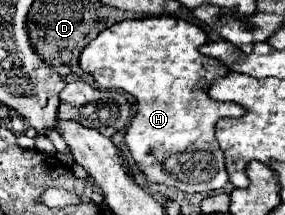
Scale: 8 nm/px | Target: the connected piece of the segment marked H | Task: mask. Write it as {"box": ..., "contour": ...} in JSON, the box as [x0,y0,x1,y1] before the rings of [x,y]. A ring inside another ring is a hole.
{"box":[79,16,245,192],"contour":[[[151,16],[143,20],[123,20],[105,28],[79,56],[81,70],[85,70],[99,88],[119,88],[135,98],[137,114],[125,132],[125,144],[135,166],[151,184],[165,184],[181,192],[215,192],[229,182],[223,152],[215,140],[215,124],[223,116],[239,118],[245,110],[239,104],[215,102],[207,96],[209,82],[219,74],[225,76],[229,70],[221,66],[219,60],[199,52],[199,46],[205,42],[205,32],[195,24],[173,16]]]}

